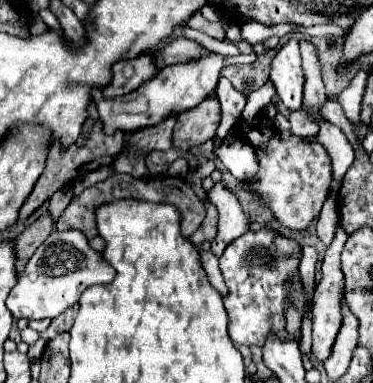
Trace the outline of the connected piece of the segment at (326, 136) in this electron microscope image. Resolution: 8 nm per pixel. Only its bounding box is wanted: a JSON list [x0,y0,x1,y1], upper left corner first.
[302,119,354,193]

